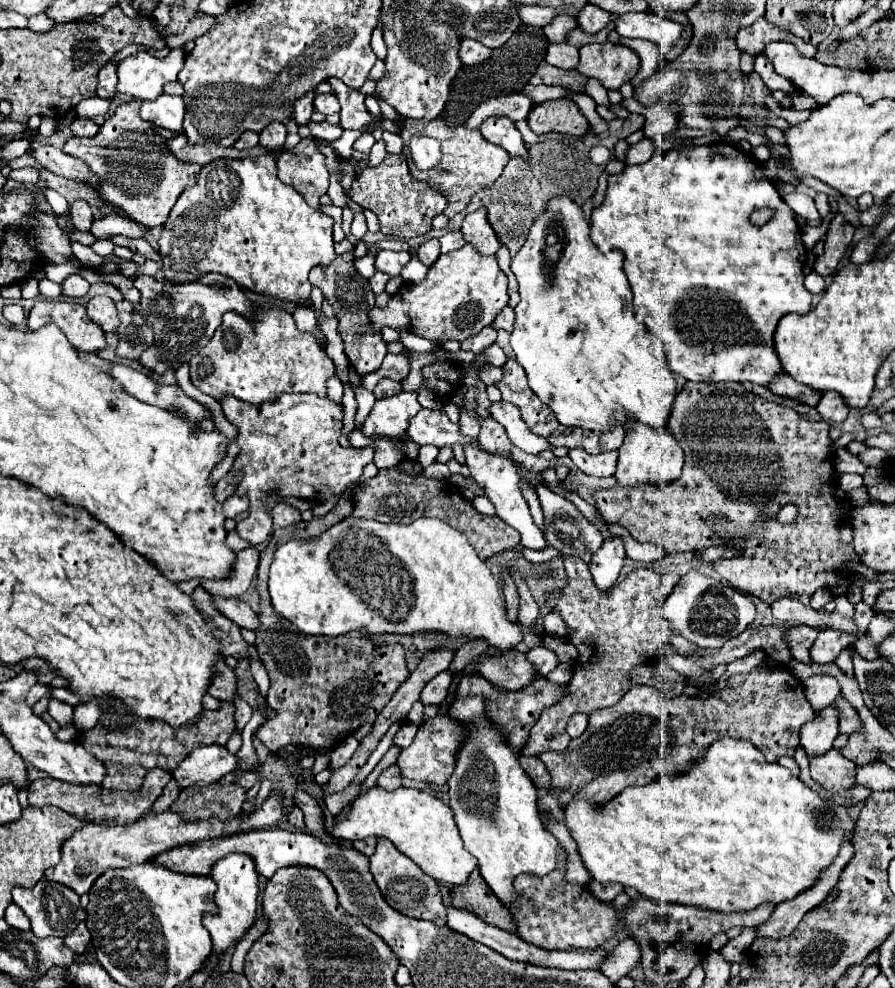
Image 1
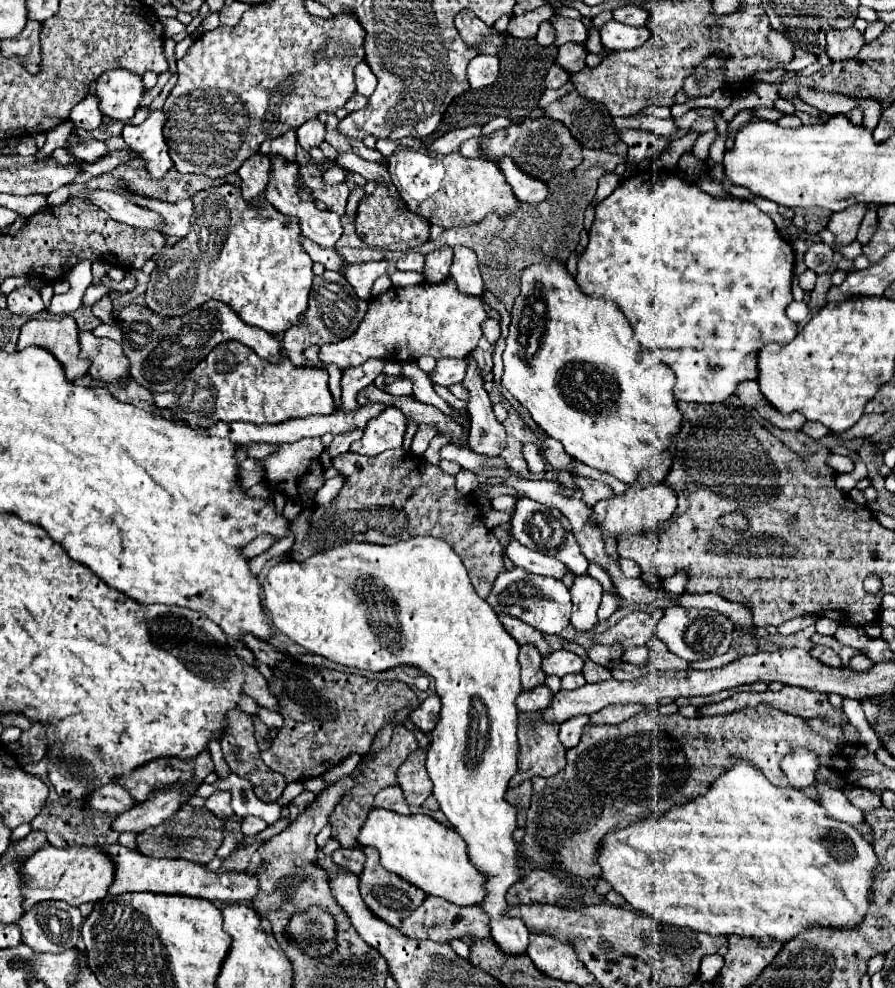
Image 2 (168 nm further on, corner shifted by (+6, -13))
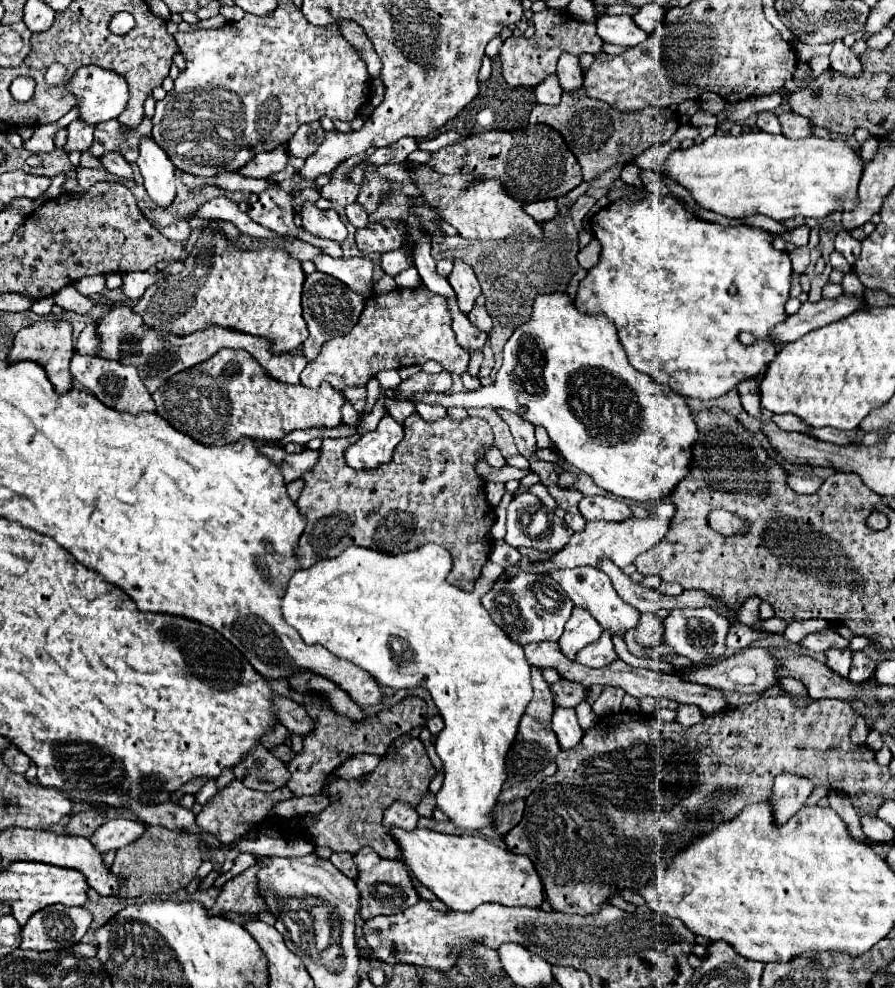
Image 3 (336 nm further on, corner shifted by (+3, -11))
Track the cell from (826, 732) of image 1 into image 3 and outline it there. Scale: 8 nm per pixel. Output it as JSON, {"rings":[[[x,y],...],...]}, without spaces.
{"rings":[[[779,775],[769,797],[775,815],[775,825],[787,823],[803,807],[811,791],[813,785],[809,779],[795,775]]]}

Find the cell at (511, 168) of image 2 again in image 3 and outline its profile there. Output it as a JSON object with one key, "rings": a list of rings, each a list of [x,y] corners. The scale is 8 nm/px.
{"rings":[[[533,201],[531,205],[525,203],[523,209],[537,221],[537,223],[547,223],[557,215],[557,203],[555,201]]]}

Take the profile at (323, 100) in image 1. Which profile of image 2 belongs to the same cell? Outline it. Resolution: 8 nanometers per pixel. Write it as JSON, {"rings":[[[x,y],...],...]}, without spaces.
{"rings":[[[312,119],[306,121],[304,125],[300,125],[298,133],[298,143],[308,151],[310,147],[318,147],[324,141],[324,133],[326,133],[326,125],[320,119]]]}

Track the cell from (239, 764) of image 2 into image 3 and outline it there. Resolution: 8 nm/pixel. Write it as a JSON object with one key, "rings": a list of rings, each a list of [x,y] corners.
{"rings":[[[257,745],[239,765],[235,765],[233,773],[239,781],[243,781],[245,787],[263,793],[271,793],[279,787],[285,787],[289,781],[287,765],[273,757],[261,745]]]}

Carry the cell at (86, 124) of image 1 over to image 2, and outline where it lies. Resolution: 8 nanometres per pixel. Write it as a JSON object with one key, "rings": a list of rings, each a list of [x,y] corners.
{"rings":[[[70,135],[68,139],[68,145],[66,149],[80,161],[86,161],[86,163],[94,163],[96,159],[100,159],[102,155],[108,153],[106,145],[102,141],[96,141],[96,139],[82,139],[78,135]]]}

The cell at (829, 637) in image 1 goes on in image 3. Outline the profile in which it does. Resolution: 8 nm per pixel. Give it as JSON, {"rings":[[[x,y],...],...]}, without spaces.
{"rings":[[[829,649],[827,653],[827,665],[841,677],[849,675],[851,669],[851,651],[849,649]]]}

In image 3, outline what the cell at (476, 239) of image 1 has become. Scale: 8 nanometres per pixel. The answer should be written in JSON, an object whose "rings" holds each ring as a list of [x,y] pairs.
{"rings":[[[455,261],[455,267],[453,267],[453,273],[449,275],[449,283],[457,295],[457,303],[459,303],[459,311],[461,313],[469,313],[477,295],[481,293],[479,289],[479,283],[477,283],[477,277],[473,273],[473,269],[467,265],[467,263],[461,263],[461,261]]]}

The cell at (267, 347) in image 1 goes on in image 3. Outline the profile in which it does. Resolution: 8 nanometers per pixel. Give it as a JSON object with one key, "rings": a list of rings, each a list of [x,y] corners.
{"rings":[[[221,349],[211,359],[173,375],[155,391],[157,413],[177,431],[209,447],[229,445],[241,437],[277,443],[295,429],[337,427],[343,403],[343,395],[329,383],[313,391],[305,385],[285,385],[267,377],[243,349]]]}

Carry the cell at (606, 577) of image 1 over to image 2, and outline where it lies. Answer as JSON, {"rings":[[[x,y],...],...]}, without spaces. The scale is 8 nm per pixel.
{"rings":[[[580,575],[574,579],[574,587],[570,589],[570,595],[572,595],[572,621],[570,623],[578,631],[592,629],[598,621],[596,611],[602,599],[602,585],[590,575]]]}

